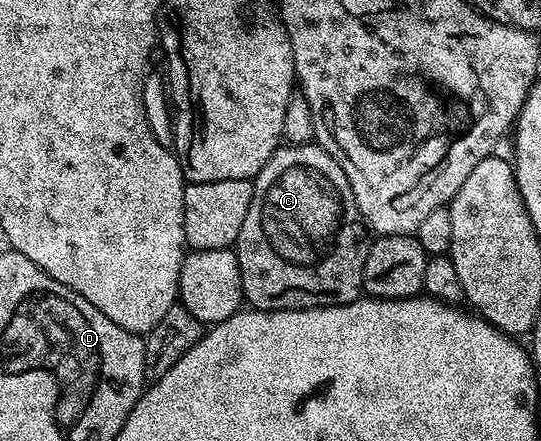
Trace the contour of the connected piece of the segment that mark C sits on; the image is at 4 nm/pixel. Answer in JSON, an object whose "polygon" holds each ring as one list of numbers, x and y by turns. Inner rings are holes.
{"polygon":[[314,141,279,145,272,153,270,160,264,165,264,169,260,169,260,173,254,176,252,182,254,184,252,201,248,205,247,215,244,216,244,225,240,225,238,240,235,241,232,248,240,265,243,300,255,311,307,311,309,307,344,305,360,298,363,294,364,261,368,257,372,239,368,234,366,224,362,222,362,215,358,212,356,201,352,197,352,185,348,185,348,177,344,177,344,169,340,169,340,165,336,165,334,158]]}

